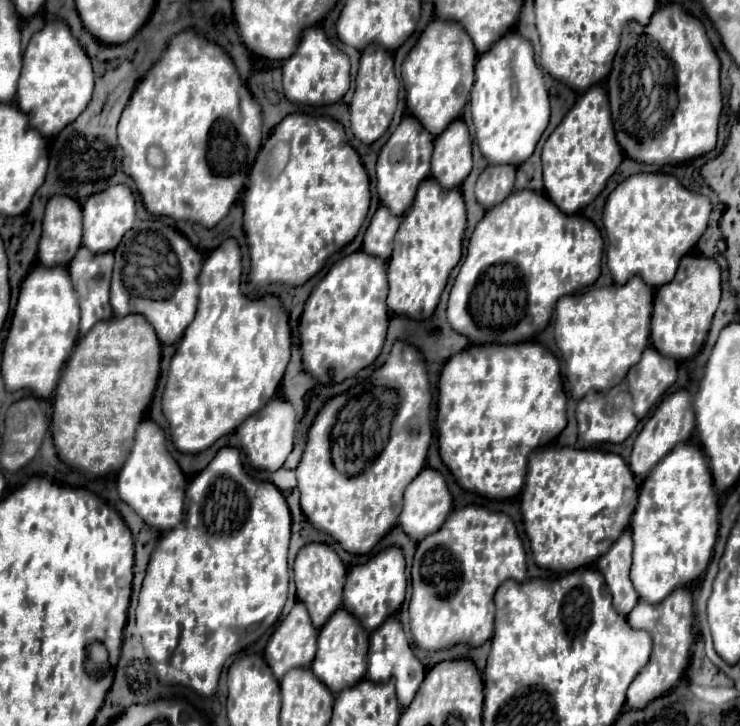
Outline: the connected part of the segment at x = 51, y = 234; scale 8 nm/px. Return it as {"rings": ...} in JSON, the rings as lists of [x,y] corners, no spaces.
{"rings":[[[52,196],[42,220],[38,260],[44,266],[66,266],[82,244],[82,208],[70,196]]]}

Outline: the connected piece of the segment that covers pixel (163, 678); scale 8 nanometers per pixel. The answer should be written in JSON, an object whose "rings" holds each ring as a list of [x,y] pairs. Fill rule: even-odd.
{"rings":[[[230,446],[220,448],[218,454],[212,458],[212,462],[190,480],[188,490],[186,490],[186,518],[180,526],[176,526],[176,528],[172,528],[172,530],[168,530],[160,536],[160,542],[150,556],[150,562],[148,562],[148,568],[146,568],[146,578],[144,578],[144,584],[142,584],[142,590],[140,590],[140,602],[138,602],[138,608],[136,608],[136,626],[138,626],[138,632],[142,636],[142,646],[146,650],[146,656],[152,660],[160,682],[190,686],[202,696],[212,696],[216,692],[218,678],[220,678],[220,672],[224,668],[226,658],[236,654],[244,646],[256,642],[280,618],[280,612],[282,612],[284,602],[287,600],[288,580],[290,580],[290,574],[288,574],[288,542],[290,542],[291,537],[291,524],[291,513],[288,512],[286,500],[284,500],[281,491],[272,482],[260,482],[260,480],[250,478],[248,472],[244,470],[242,462],[240,462],[240,450],[238,448],[230,448]]]}

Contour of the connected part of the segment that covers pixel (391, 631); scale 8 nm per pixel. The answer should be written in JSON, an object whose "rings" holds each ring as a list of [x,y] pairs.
{"rings":[[[390,616],[380,628],[376,628],[376,632],[370,634],[370,650],[368,650],[368,678],[376,680],[376,682],[384,682],[394,678],[396,680],[396,694],[400,700],[400,706],[406,708],[414,694],[418,692],[420,682],[424,680],[426,668],[424,664],[414,656],[410,642],[406,638],[406,632],[402,628],[402,622],[398,620],[398,616]]]}

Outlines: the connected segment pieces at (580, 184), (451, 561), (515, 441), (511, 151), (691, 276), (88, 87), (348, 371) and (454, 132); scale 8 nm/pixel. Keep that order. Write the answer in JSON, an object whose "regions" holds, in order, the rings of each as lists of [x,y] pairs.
{"regions":[[[[594,84],[576,98],[574,106],[544,144],[544,190],[564,214],[576,214],[604,190],[608,178],[616,172],[622,158],[624,154],[616,142],[606,90],[600,84]]],[[[470,504],[448,516],[442,528],[418,542],[412,564],[412,600],[410,632],[416,646],[424,650],[442,650],[458,642],[480,646],[490,640],[494,630],[494,592],[504,580],[526,580],[526,552],[518,538],[512,518],[504,512],[490,512],[484,506]]],[[[538,342],[476,344],[452,356],[440,372],[438,394],[438,444],[442,462],[470,492],[504,500],[516,496],[524,486],[528,454],[552,442],[566,426],[566,394],[558,358]]],[[[516,30],[504,34],[492,48],[478,56],[476,80],[470,92],[470,110],[476,126],[476,142],[490,164],[522,164],[532,156],[548,126],[550,102],[544,76],[534,60],[532,42]]],[[[700,254],[682,256],[672,282],[660,286],[654,296],[652,346],[664,356],[686,360],[698,354],[710,330],[714,312],[720,302],[720,266],[714,258]]],[[[50,22],[30,38],[24,52],[22,76],[18,80],[16,104],[22,112],[32,116],[32,126],[38,128],[42,136],[56,136],[68,120],[74,120],[88,106],[92,88],[94,72],[90,58],[66,24]]],[[[358,250],[334,262],[314,286],[300,318],[300,350],[306,372],[328,384],[342,382],[372,364],[382,350],[390,320],[386,294],[386,262],[378,256]]],[[[462,118],[452,120],[448,128],[434,138],[432,178],[444,188],[458,188],[472,170],[470,132]]]]}

